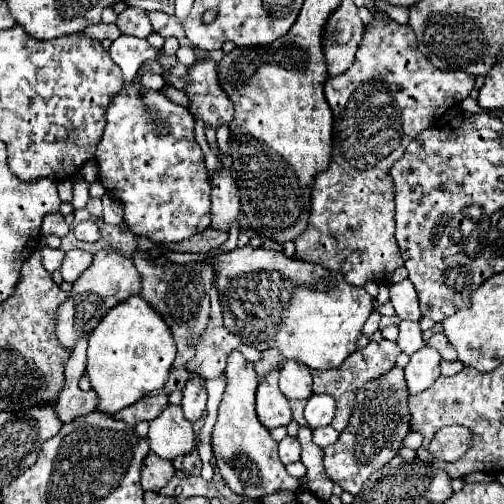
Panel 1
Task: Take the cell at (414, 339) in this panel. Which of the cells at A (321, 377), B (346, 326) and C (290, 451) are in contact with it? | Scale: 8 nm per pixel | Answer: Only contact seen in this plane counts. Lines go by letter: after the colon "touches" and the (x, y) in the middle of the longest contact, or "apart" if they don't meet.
A: touches (398, 346)
B: apart
C: apart

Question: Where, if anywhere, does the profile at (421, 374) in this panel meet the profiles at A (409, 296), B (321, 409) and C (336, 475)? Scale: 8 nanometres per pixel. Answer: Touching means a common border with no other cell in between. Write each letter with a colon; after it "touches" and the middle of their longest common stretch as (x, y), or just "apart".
A: apart
B: apart
C: touches (406, 381)

